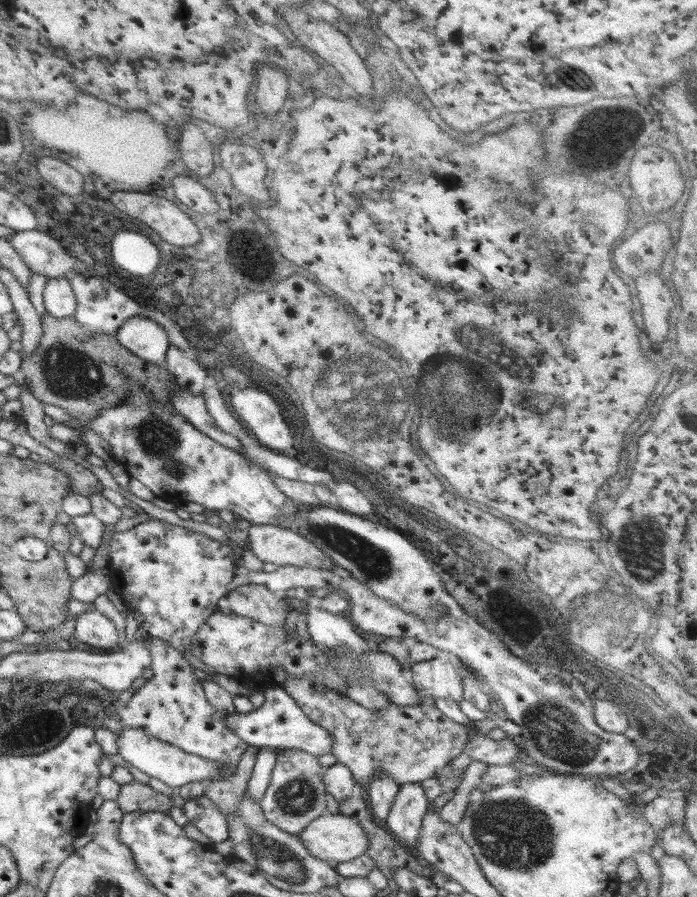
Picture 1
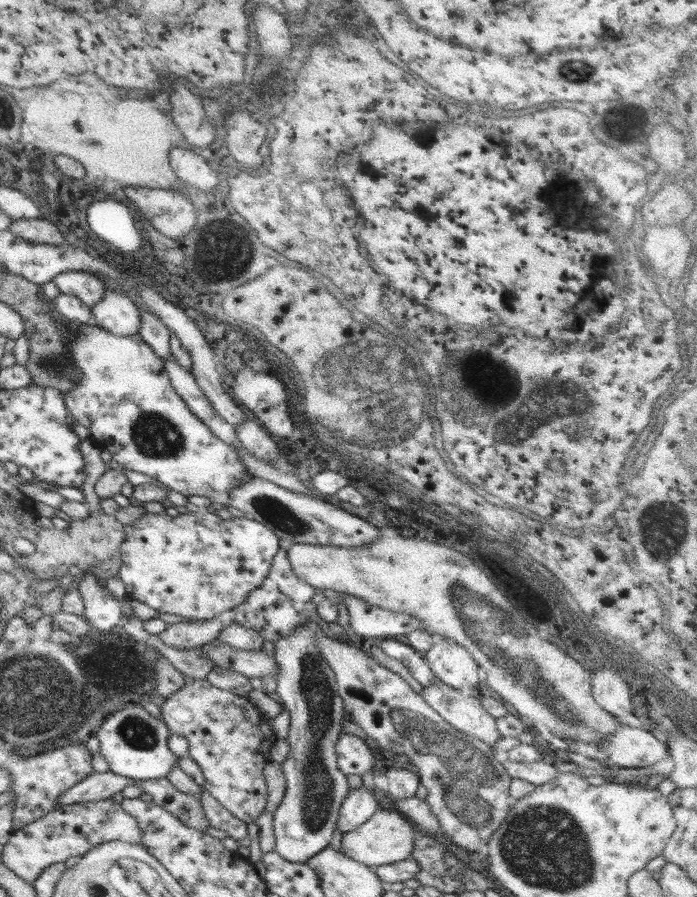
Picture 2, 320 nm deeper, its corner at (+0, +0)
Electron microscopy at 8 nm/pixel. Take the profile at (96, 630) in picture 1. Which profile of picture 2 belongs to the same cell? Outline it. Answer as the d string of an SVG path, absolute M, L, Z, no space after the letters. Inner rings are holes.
M84 573L77 591L83 598L86 618L90 628L100 634L108 634L112 628L121 626L123 620L122 606L108 589L104 589L94 574Z

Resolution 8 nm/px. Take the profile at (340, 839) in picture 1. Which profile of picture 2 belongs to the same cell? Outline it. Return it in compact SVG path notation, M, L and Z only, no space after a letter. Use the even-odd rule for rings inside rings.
M379 809L368 821L354 830L342 833L342 853L356 862L369 866L373 871L383 864L394 864L411 857L415 849L415 837L419 836L418 830L412 826L412 822L401 814Z

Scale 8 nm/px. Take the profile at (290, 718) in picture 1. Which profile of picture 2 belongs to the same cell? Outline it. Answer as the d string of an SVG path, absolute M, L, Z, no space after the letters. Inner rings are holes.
M342 733L338 737L335 751L338 768L346 775L362 776L374 768L372 750L356 735Z

